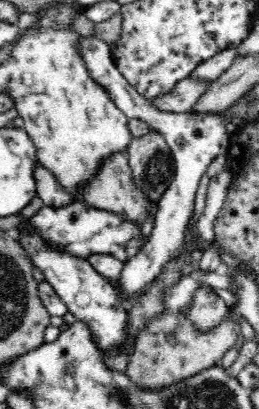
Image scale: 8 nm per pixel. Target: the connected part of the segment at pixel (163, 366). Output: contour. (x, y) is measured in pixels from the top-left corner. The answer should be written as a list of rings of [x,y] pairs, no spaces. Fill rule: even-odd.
[[[169,312],[150,331],[146,331],[146,335],[137,343],[129,369],[124,374],[130,384],[144,392],[160,393],[169,390],[173,385],[218,365],[226,352],[233,349],[238,331],[239,328],[230,320],[229,313],[225,322],[212,334],[198,334],[189,319],[182,320],[180,324],[178,315]]]

